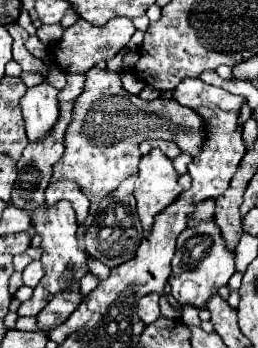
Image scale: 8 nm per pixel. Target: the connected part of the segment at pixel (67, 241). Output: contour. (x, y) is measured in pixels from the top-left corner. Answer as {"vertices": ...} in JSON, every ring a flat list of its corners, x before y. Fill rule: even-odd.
{"vertices":[[59,201,51,209,47,209,45,205,37,207,37,211,33,213,33,227,43,237,43,241,41,241,41,249,43,249,41,263,45,269,45,277,33,289,33,297,29,301,21,303,21,307,17,311,19,317,37,315,45,307,45,303,49,303,49,299,53,299,53,295,59,295,61,291,65,291,65,287,79,283,89,273,87,255,75,237,77,221,75,221,75,211,73,211,69,201]]}

